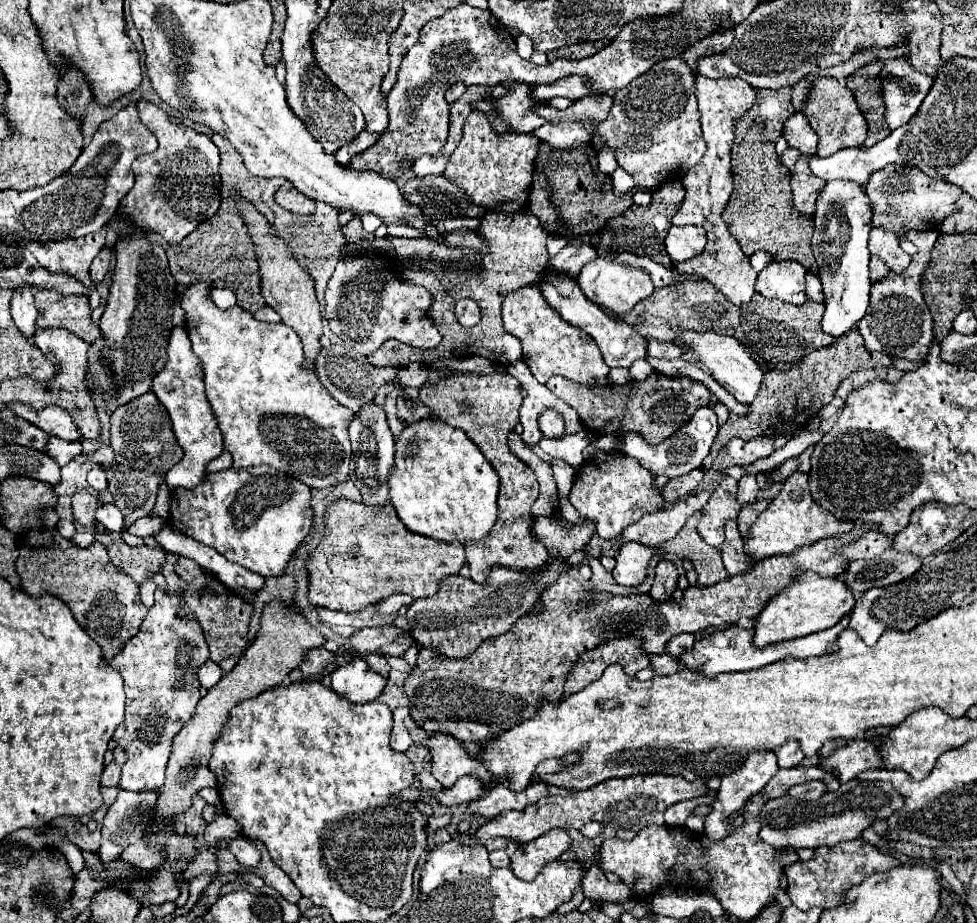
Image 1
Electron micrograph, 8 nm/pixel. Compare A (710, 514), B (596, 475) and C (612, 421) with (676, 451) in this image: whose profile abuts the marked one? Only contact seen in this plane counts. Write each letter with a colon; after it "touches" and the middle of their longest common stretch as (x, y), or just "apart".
A: apart
B: touches (637, 462)
C: touches (667, 437)

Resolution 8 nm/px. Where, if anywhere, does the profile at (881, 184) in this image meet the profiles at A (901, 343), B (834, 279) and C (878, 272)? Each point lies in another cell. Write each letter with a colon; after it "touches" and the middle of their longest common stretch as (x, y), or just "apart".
A: touches (918, 231)
B: touches (870, 206)
C: apart

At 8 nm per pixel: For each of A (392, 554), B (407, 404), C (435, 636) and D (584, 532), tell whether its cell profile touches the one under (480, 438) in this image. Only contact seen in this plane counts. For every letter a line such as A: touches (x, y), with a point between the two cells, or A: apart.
A: touches (465, 554)
B: touches (425, 404)
C: touches (498, 567)
D: touches (538, 539)

